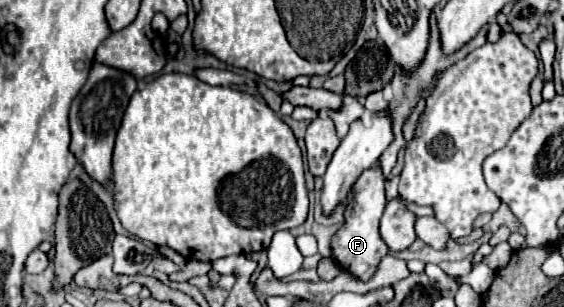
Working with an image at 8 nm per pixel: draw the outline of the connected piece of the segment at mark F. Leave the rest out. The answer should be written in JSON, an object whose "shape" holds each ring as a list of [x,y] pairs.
{"shape":[[[377,166],[365,170],[365,174],[361,174],[361,178],[355,182],[353,194],[349,198],[349,210],[347,210],[347,218],[345,218],[345,226],[335,234],[333,238],[333,256],[337,258],[337,262],[351,272],[353,276],[361,278],[361,280],[369,280],[381,258],[389,254],[387,244],[381,240],[379,236],[379,218],[385,210],[385,178],[381,174],[381,170]]]}

